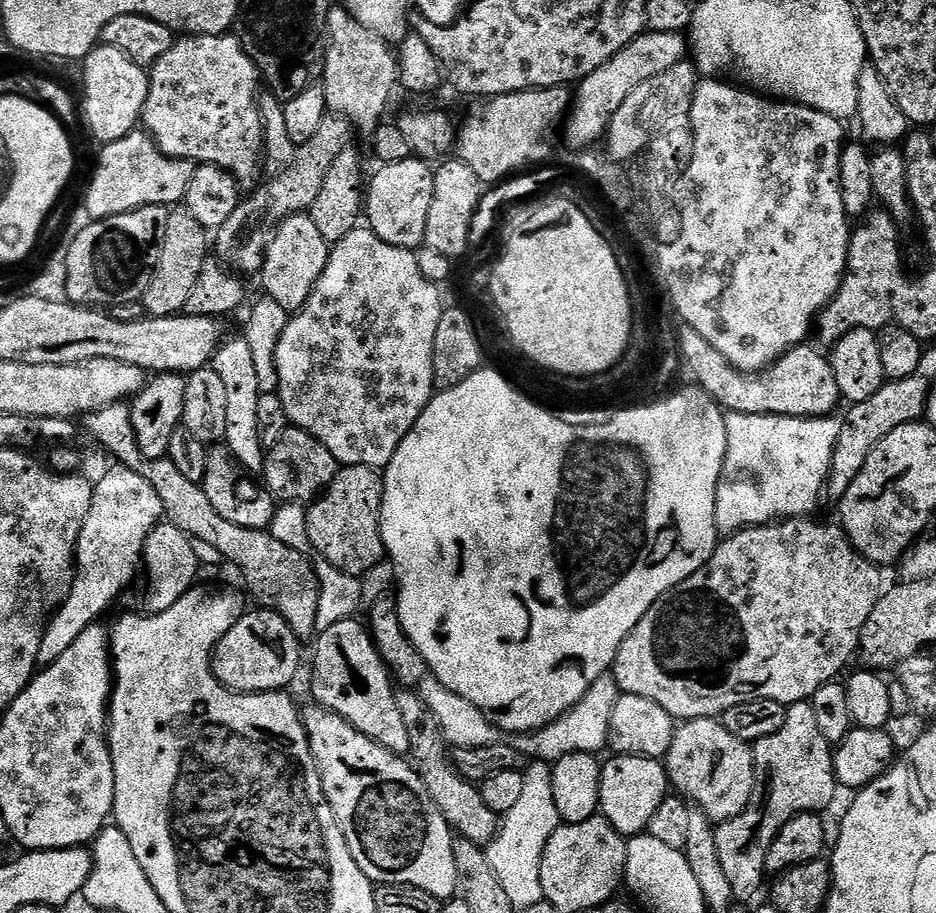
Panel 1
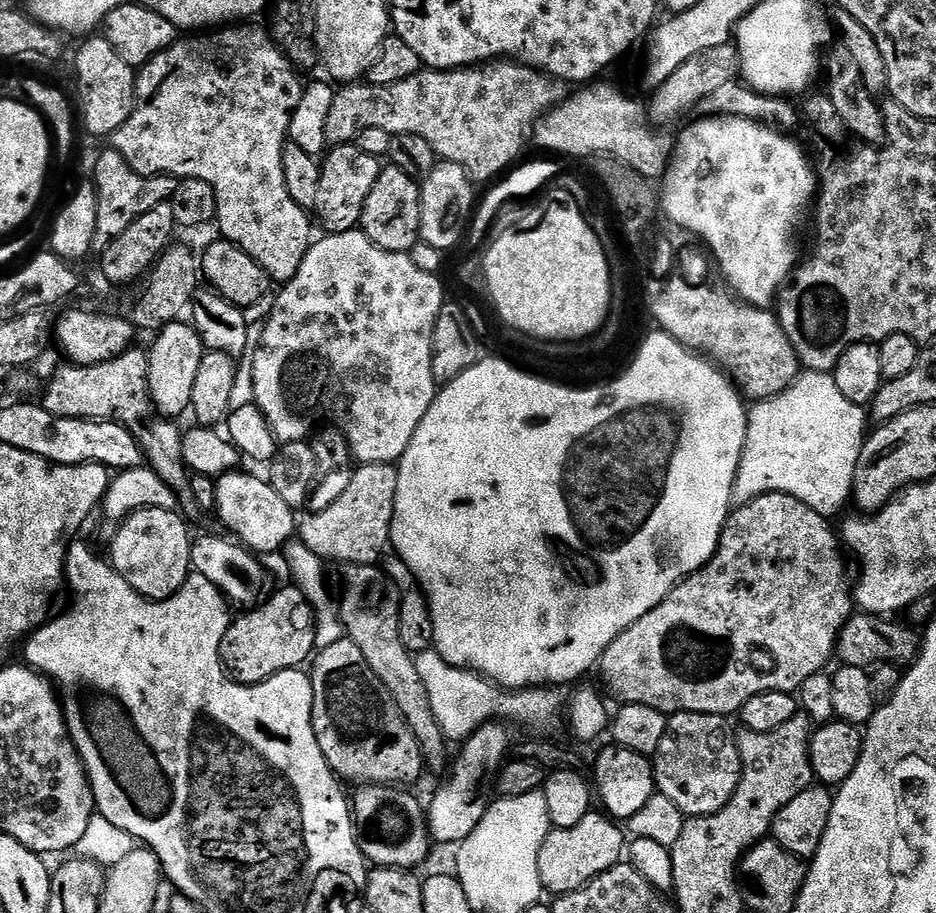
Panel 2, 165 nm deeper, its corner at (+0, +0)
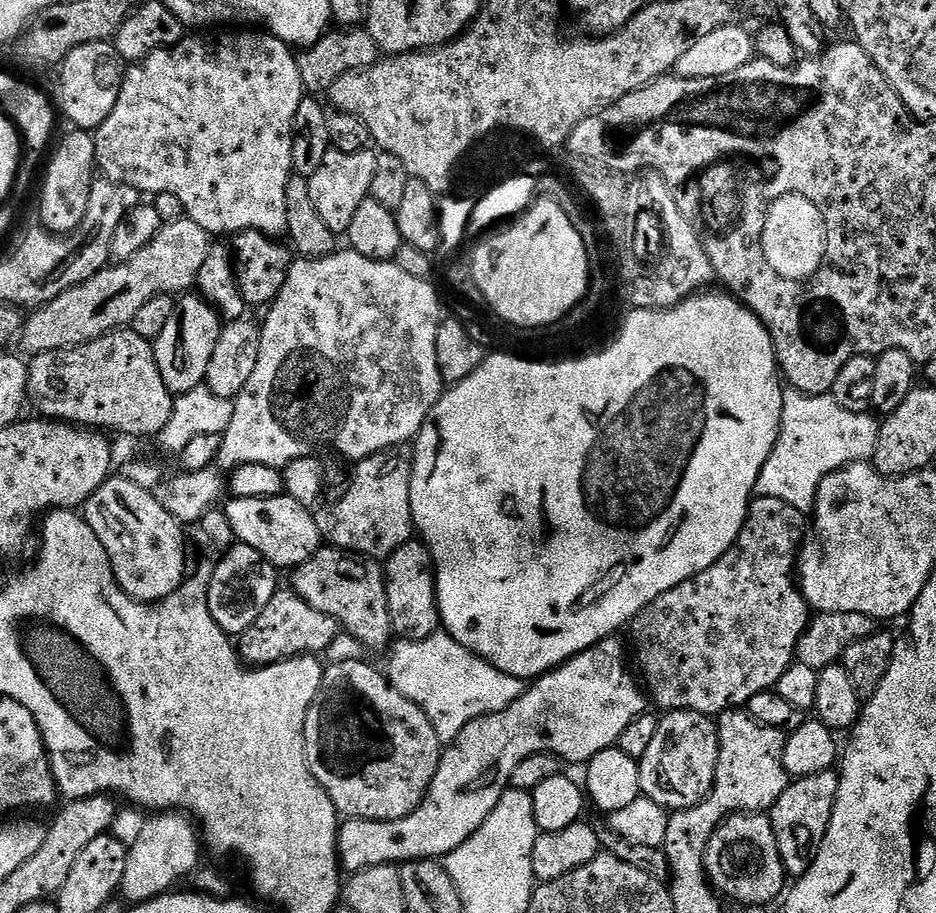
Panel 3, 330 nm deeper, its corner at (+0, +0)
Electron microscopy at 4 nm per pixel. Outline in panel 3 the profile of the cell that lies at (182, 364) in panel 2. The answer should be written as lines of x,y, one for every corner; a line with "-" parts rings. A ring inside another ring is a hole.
184,294
176,300
174,314
170,314
170,322
166,322
162,334
158,334
154,341
158,374
173,394
181,396
204,384
206,366
210,366
214,346
218,346
221,327
220,313
199,295

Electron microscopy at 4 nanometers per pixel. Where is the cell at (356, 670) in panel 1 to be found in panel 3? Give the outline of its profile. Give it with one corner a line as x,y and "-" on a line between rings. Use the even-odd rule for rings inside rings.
363,659
347,660
341,664
328,664
324,670
322,686
320,692
314,698
312,709
308,712
308,721
304,727
304,745
306,746
306,758
314,778
324,787
330,802
334,802
337,813
341,817
351,818
353,820
397,820
406,818
414,809
420,805
422,798
430,790
430,782
434,782
434,774
440,769
440,758
442,755
442,745
430,718
410,698
405,696
396,696
394,700
394,689
392,683
383,671
380,672
370,665
364,664

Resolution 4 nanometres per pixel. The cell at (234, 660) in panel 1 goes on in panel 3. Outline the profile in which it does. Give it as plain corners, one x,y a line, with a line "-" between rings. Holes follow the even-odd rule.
278,590
274,598
270,598
270,606
262,610
258,622
250,626
238,637
238,655
245,665
263,666
277,664
291,656
305,654
323,654
334,642
334,638
341,635
342,629
330,614
322,614
322,610
314,610
294,590

